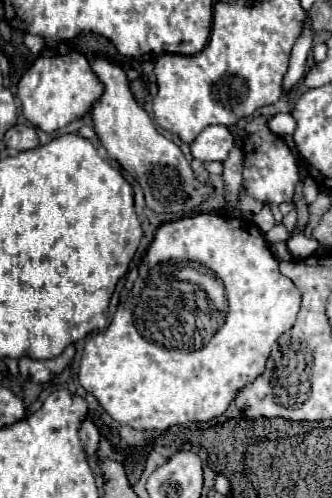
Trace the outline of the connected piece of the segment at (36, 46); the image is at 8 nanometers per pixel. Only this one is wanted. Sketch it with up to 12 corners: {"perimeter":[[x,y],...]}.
{"perimeter":[[24,35],[24,43],[36,55],[44,49],[40,35]]}

